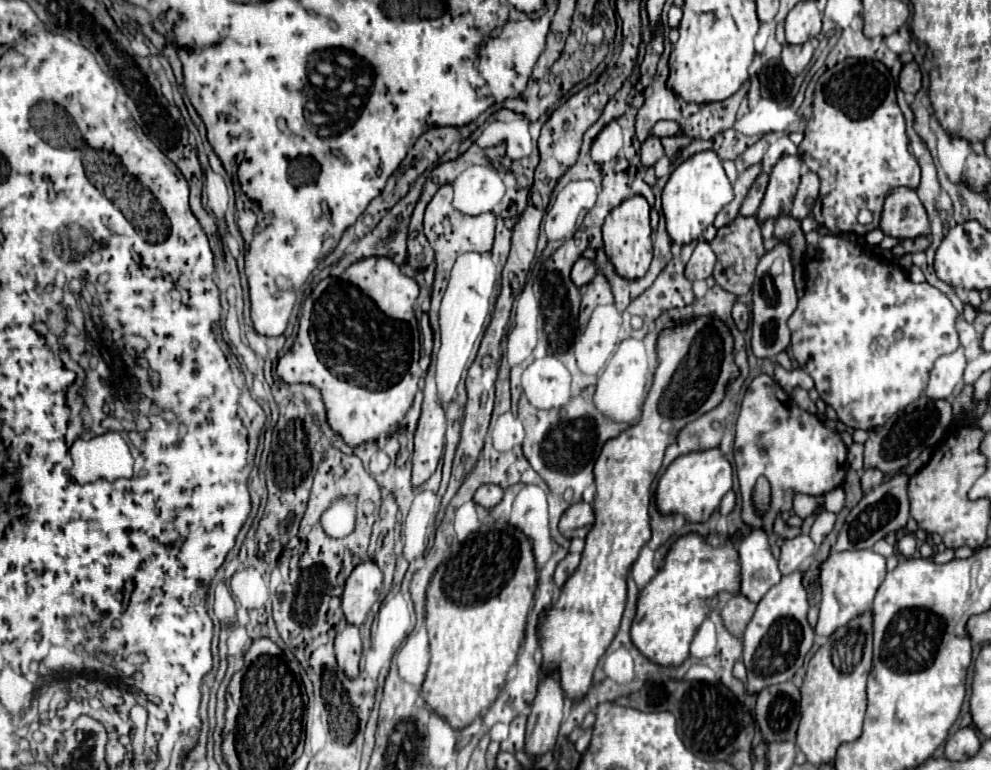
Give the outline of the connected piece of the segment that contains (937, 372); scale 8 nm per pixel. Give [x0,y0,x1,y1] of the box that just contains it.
[926,346,966,400]

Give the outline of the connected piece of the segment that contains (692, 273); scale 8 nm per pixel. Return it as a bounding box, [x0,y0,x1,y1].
[686,240,716,282]

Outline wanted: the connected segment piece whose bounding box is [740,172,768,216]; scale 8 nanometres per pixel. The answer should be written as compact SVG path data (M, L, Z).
M762 172L762 174L756 178L756 182L752 184L752 188L750 188L750 192L748 192L748 196L746 196L746 200L744 200L742 208L740 208L740 214L742 214L742 216L754 216L754 214L756 214L762 198L764 198L766 186L768 186L768 174Z

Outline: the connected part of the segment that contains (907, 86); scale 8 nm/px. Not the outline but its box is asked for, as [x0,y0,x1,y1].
[898,62,922,94]

